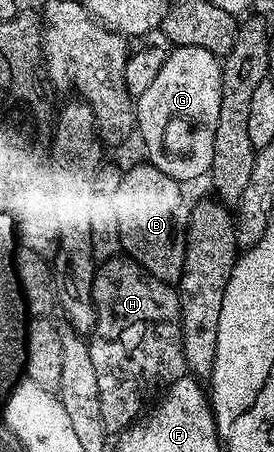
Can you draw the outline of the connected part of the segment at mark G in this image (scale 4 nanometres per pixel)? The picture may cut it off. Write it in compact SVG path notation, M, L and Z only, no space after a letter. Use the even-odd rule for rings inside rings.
M175 46L171 55L161 64L161 72L143 94L138 95L135 104L137 134L143 137L150 165L161 168L165 176L176 178L187 184L190 178L199 178L208 173L213 160L213 138L217 136L217 116L221 116L221 84L223 68L220 59L213 52L196 46Z

